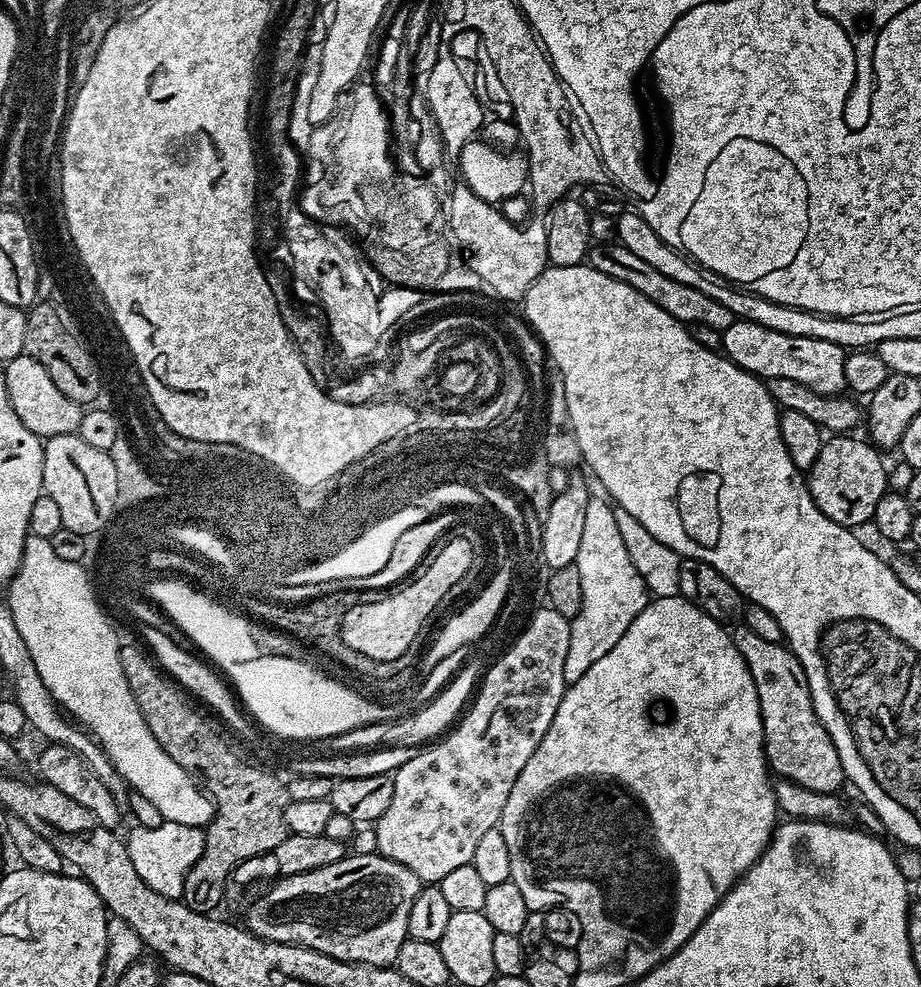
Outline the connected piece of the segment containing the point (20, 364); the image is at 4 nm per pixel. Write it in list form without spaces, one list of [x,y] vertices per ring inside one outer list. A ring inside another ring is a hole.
[[[25,354],[7,361],[3,365],[2,375],[6,378],[6,394],[10,398],[10,406],[14,406],[14,414],[22,418],[22,426],[26,426],[26,430],[38,438],[79,433],[85,409],[78,402],[66,398],[66,394],[54,386],[42,362]]]

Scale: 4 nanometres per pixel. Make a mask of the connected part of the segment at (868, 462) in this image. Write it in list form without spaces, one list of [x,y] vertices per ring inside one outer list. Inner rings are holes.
[[[832,434],[821,443],[820,453],[814,466],[807,469],[806,483],[818,510],[826,514],[834,522],[844,528],[859,529],[859,524],[868,524],[874,514],[874,506],[878,506],[878,498],[882,498],[888,489],[888,471],[886,463],[879,451],[867,439],[855,440],[852,434]]]

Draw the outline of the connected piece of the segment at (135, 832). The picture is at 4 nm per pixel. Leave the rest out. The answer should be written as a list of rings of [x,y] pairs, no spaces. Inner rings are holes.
[[[164,820],[158,826],[132,826],[126,835],[126,843],[130,862],[134,862],[134,870],[138,870],[138,878],[142,878],[150,890],[158,890],[162,898],[181,899],[186,886],[186,874],[190,874],[194,862],[202,858],[204,834],[205,829],[182,826],[169,820]]]

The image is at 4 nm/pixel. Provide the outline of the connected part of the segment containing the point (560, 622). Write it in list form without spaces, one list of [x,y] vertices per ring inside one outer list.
[[[543,606],[533,611],[528,630],[515,638],[508,646],[511,647],[493,662],[489,672],[483,673],[474,699],[467,705],[459,723],[447,735],[429,743],[416,758],[395,771],[392,776],[394,798],[386,814],[374,822],[379,855],[406,866],[406,870],[414,870],[414,874],[418,874],[421,882],[428,886],[439,885],[450,870],[458,870],[458,866],[472,862],[478,841],[486,830],[499,825],[506,798],[510,798],[510,790],[514,790],[514,782],[518,782],[522,766],[530,762],[530,754],[538,750],[538,742],[546,738],[546,730],[550,730],[550,722],[554,722],[558,702],[562,702],[566,687],[563,667],[570,634],[571,619],[554,608]]]

